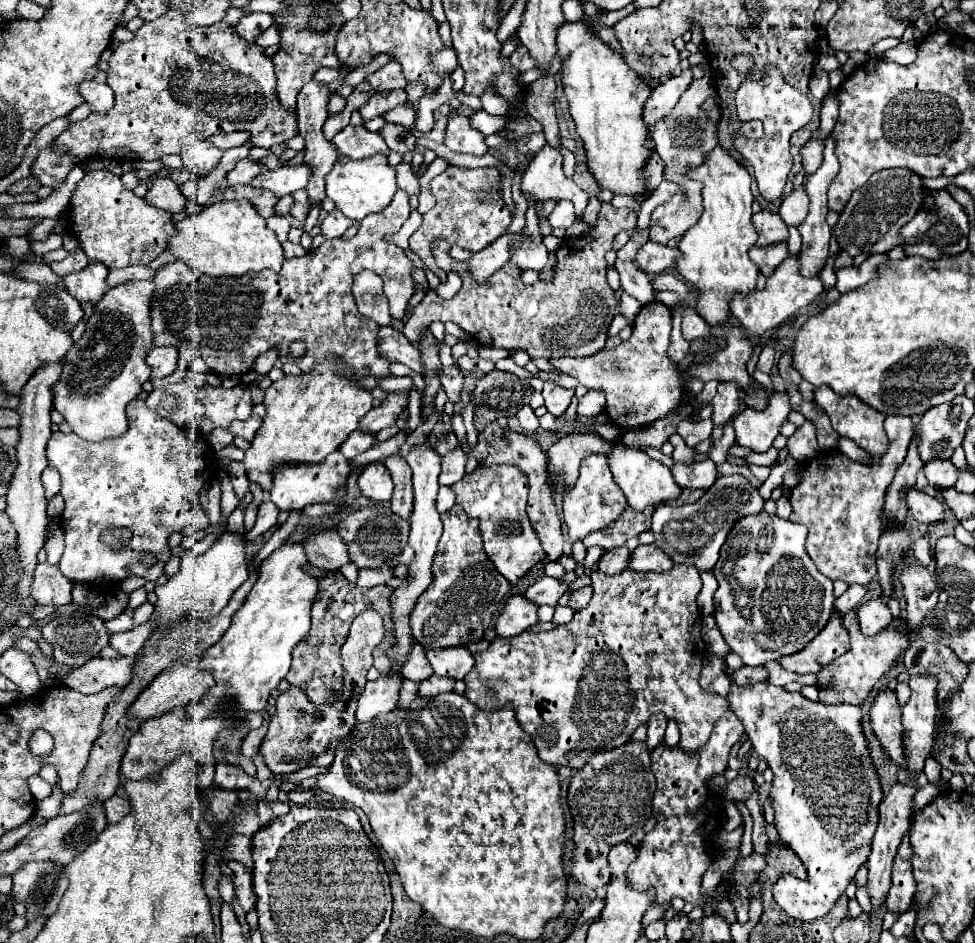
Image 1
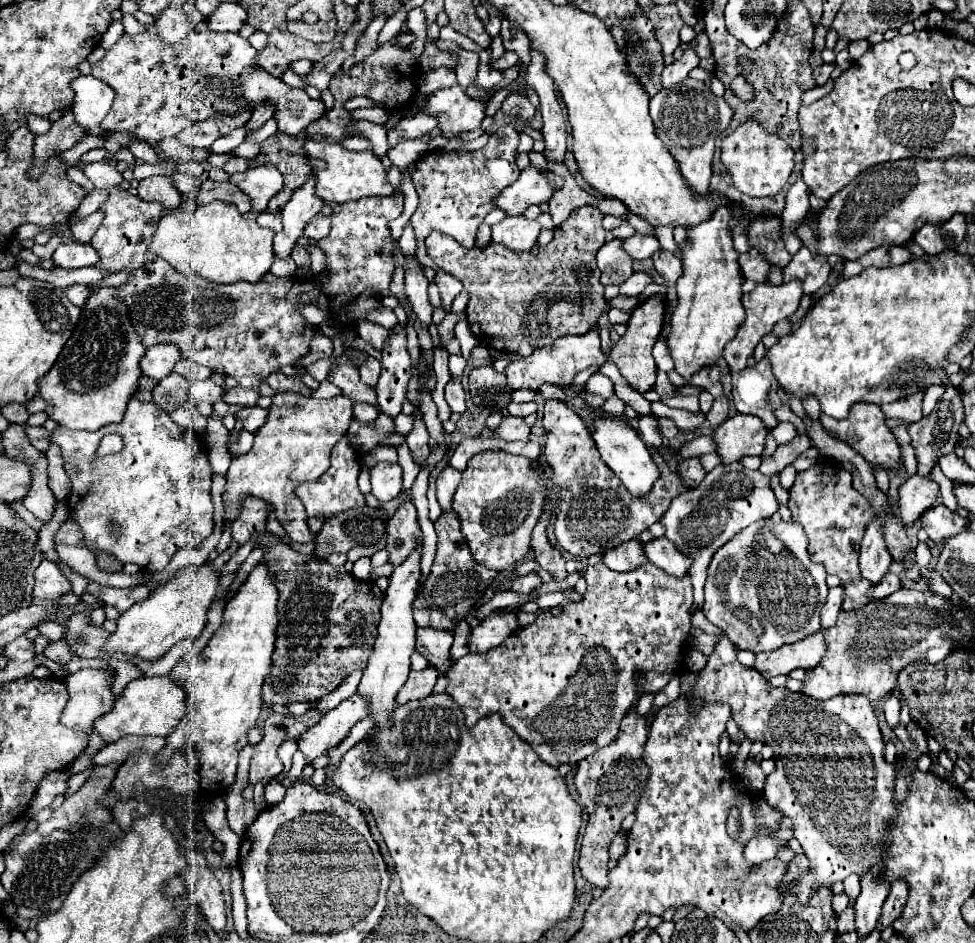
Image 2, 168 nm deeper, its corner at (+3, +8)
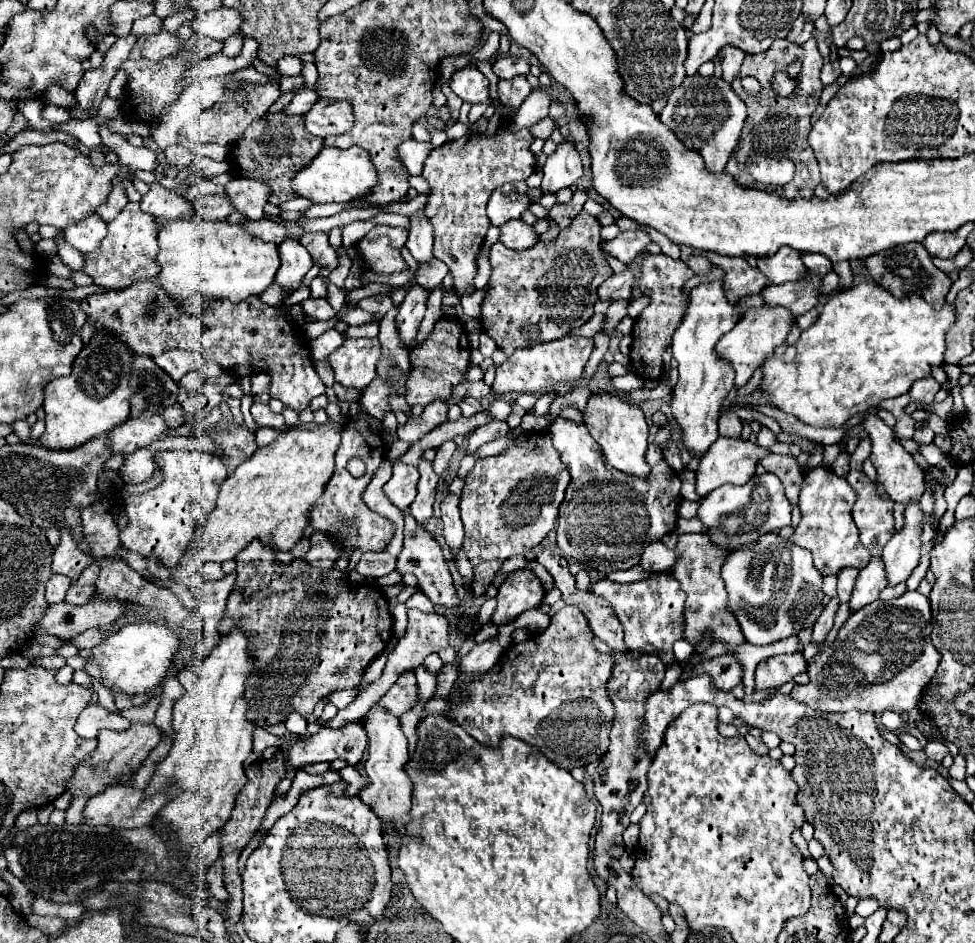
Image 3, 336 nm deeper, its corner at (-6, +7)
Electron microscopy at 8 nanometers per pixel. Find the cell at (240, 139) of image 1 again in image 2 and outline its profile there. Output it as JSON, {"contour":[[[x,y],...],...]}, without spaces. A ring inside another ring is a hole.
{"contour":[[[242,108],[238,114],[212,114],[208,120],[196,122],[180,132],[178,140],[194,148],[210,148],[214,140],[230,134],[234,128],[244,126],[252,116],[252,108]]]}

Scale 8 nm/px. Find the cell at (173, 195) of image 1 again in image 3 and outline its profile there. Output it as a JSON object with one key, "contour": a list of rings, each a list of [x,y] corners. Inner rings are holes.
{"contour":[[[153,183],[147,191],[147,195],[143,195],[141,209],[163,221],[185,219],[185,217],[191,217],[191,213],[193,213],[191,203],[185,197],[161,187],[159,183]]]}

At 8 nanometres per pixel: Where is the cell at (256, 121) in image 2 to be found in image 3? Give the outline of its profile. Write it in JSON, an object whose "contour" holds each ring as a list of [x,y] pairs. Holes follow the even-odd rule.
{"contour":[[[303,75],[283,77],[279,85],[281,85],[281,95],[285,95],[285,93],[299,93],[301,89],[305,89],[305,79],[303,79]]]}

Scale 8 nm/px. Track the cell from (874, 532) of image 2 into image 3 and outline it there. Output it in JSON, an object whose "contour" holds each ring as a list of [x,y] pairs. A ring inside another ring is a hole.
{"contour":[[[873,557],[865,569],[859,571],[857,585],[853,589],[853,597],[849,601],[851,611],[859,611],[867,603],[879,599],[879,591],[887,587],[887,573],[881,557]]]}

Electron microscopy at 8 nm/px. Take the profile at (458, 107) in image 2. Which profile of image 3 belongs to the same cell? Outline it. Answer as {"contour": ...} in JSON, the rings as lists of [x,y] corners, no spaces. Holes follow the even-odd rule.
{"contour":[[[465,67],[453,75],[451,91],[471,105],[483,103],[489,99],[489,81],[475,67]]]}

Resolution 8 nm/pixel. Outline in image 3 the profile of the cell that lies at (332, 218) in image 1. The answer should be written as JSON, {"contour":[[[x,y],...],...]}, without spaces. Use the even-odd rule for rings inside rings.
{"contour":[[[323,231],[317,233],[305,233],[301,235],[301,245],[311,253],[311,257],[319,263],[325,265],[327,269],[333,269],[337,265],[337,253],[329,245],[329,235]]]}

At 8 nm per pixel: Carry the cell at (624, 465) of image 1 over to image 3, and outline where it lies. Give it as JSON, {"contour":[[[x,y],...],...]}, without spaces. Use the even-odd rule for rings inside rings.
{"contour":[[[599,393],[599,395],[591,395],[585,415],[583,415],[583,421],[589,429],[589,433],[593,435],[593,439],[601,445],[609,465],[613,465],[615,469],[619,469],[627,475],[635,475],[635,477],[649,475],[651,469],[645,459],[649,427],[647,427],[643,411],[639,407],[635,407],[627,401],[621,401],[609,393]]]}

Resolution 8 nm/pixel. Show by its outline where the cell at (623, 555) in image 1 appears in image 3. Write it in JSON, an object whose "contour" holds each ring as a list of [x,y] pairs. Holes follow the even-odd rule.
{"contour":[[[653,541],[641,555],[639,565],[649,573],[657,573],[657,571],[669,571],[675,559],[677,559],[675,549],[667,549],[661,541]]]}

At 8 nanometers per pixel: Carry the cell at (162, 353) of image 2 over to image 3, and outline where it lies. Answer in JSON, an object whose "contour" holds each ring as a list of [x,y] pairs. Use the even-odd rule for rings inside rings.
{"contour":[[[169,349],[157,357],[153,357],[153,361],[173,379],[179,381],[187,371],[195,371],[203,365],[203,359],[193,353],[193,351],[185,351],[185,349]]]}

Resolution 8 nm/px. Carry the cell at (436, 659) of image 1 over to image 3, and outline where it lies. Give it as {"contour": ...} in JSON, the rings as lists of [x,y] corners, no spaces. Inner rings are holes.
{"contour":[[[409,609],[407,615],[409,615],[407,633],[399,639],[399,643],[397,643],[397,647],[393,649],[393,653],[389,653],[387,665],[385,665],[385,669],[383,669],[383,675],[381,675],[377,681],[373,681],[365,691],[361,691],[351,705],[347,705],[345,709],[339,709],[337,715],[327,721],[329,727],[341,727],[341,725],[351,723],[351,721],[361,721],[361,719],[365,717],[365,713],[371,709],[371,705],[373,705],[377,699],[381,699],[381,695],[385,695],[385,693],[389,691],[389,687],[397,681],[397,677],[399,677],[401,673],[423,665],[423,659],[425,659],[429,653],[437,653],[437,651],[449,647],[449,621],[447,621],[443,615],[439,615],[439,613],[423,613],[423,611],[419,611],[419,609]]]}

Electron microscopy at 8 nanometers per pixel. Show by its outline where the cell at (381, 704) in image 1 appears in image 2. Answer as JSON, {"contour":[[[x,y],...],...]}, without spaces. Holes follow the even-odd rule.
{"contour":[[[354,694],[334,710],[330,710],[318,724],[314,724],[304,736],[298,738],[298,750],[306,754],[308,760],[314,760],[326,754],[330,748],[336,748],[350,734],[352,726],[366,718],[368,706],[362,696]]]}

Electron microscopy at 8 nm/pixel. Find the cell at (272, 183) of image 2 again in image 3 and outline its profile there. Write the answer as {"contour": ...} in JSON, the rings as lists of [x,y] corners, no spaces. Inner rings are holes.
{"contour":[[[235,177],[225,185],[225,193],[233,197],[233,205],[239,213],[247,215],[247,219],[259,221],[263,219],[263,207],[271,197],[271,187],[267,181]]]}

